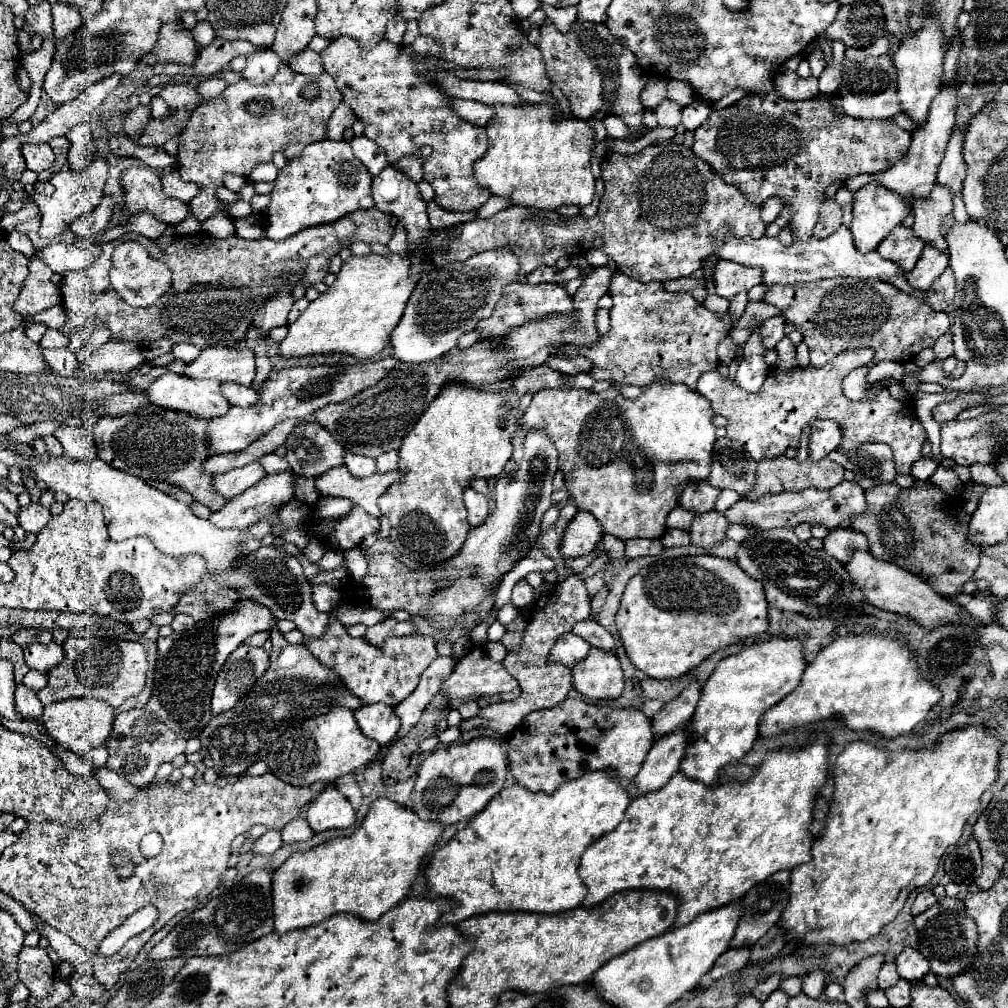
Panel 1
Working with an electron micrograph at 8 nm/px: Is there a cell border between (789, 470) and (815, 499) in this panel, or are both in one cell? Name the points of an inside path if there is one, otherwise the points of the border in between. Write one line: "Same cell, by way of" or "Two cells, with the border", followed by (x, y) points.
Two cells, with the border (743, 497), (757, 500), (768, 494), (781, 494), (782, 492), (801, 492), (802, 490), (812, 488), (829, 490), (837, 486), (839, 481), (845, 480)

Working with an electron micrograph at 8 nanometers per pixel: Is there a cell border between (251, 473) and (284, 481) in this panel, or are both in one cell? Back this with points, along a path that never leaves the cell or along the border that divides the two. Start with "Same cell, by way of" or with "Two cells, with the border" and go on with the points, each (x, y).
Two cells, with the border (229, 501), (245, 492), (248, 488), (251, 488), (267, 473)

